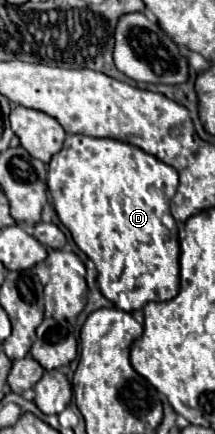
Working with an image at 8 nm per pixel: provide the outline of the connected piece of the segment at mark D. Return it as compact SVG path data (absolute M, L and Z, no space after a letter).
M68 135L64 141L64 147L60 153L56 153L50 161L50 169L48 169L48 189L50 195L54 199L54 209L58 213L58 219L62 221L64 227L68 227L68 231L72 233L74 243L94 261L96 269L98 269L98 283L100 283L100 291L106 299L110 299L118 309L122 311L138 311L142 309L146 303L150 301L170 301L178 295L180 289L180 265L178 265L178 257L180 257L180 241L178 241L178 227L174 217L170 215L170 201L178 189L178 173L162 163L160 159L156 159L154 155L142 151L140 147L116 141L116 139L96 139L96 137L88 137L88 135Z

